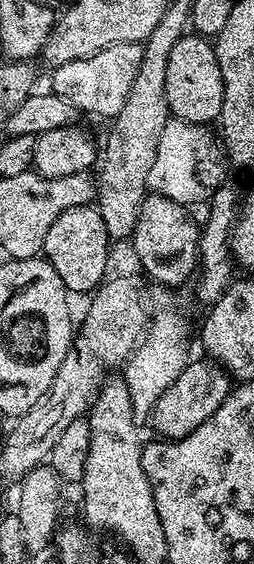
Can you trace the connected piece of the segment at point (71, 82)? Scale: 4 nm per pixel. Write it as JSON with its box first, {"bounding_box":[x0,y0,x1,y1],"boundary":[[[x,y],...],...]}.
{"bounding_box":[52,43,143,121],"boundary":[[[140,43],[111,45],[79,61],[67,61],[67,65],[52,72],[52,94],[63,96],[78,112],[85,114],[86,111],[89,115],[102,115],[105,121],[112,120],[119,109],[123,109],[123,101],[127,101],[127,93],[131,93],[131,85],[135,85],[135,73],[139,73],[142,61],[143,46]]]}

